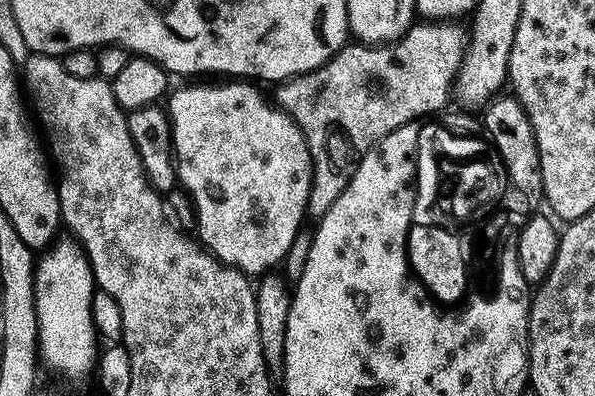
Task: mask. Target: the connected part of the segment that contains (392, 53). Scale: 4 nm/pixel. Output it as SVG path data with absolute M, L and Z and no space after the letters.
M415 22L401 38L393 44L364 44L348 42L331 60L324 62L316 70L283 80L272 92L273 103L283 112L289 112L296 126L304 134L310 151L310 161L314 164L314 183L308 190L307 213L320 218L332 210L336 198L344 194L344 186L352 178L356 166L392 130L413 120L429 117L443 111L446 103L451 103L454 79L458 77L458 67L466 53L468 32L458 22Z

